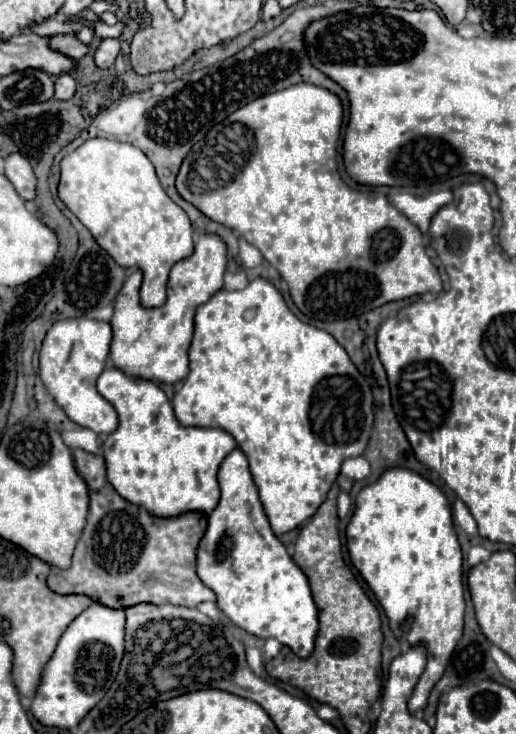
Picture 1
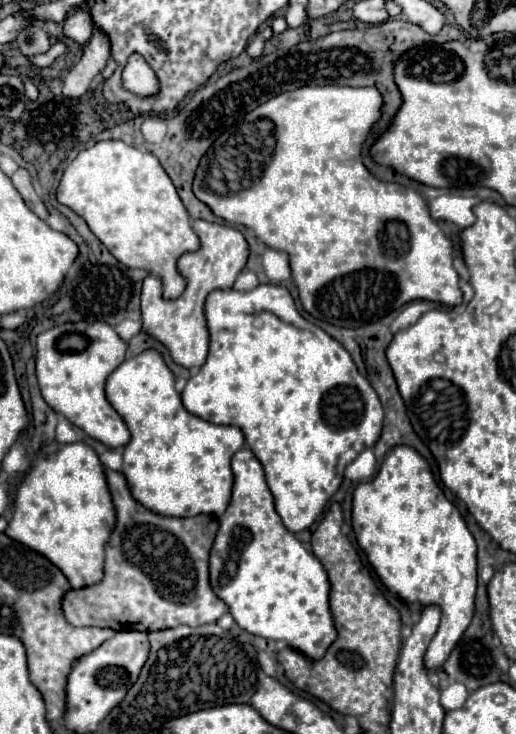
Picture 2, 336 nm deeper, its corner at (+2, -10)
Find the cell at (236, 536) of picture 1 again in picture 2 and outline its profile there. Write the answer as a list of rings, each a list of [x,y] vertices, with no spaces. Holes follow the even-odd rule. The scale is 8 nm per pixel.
[[[242,448],[232,456],[234,470],[234,490],[226,512],[220,518],[220,528],[210,550],[210,584],[218,598],[222,598],[238,626],[250,634],[274,640],[286,640],[294,650],[304,656],[318,660],[324,656],[326,648],[338,638],[334,628],[334,618],[330,612],[330,580],[322,562],[308,552],[300,540],[282,524],[276,508],[274,496],[266,484],[264,468],[250,448]]]

